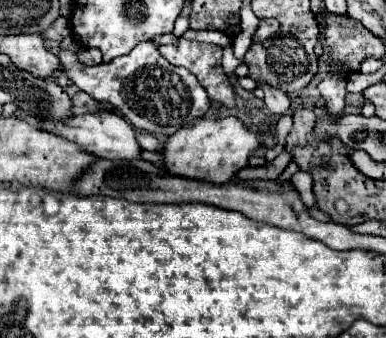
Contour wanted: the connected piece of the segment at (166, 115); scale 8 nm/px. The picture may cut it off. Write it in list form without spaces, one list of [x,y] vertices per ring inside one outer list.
[[[61,16],[41,36],[45,40],[47,50],[57,54],[65,74],[79,90],[87,92],[97,102],[107,102],[115,106],[115,110],[121,112],[137,130],[145,130],[159,138],[167,138],[187,122],[205,116],[205,112],[209,110],[211,102],[199,80],[189,70],[171,66],[167,60],[163,60],[155,44],[139,42],[139,46],[135,46],[129,54],[113,58],[113,62],[85,66],[79,62],[75,52],[61,48],[63,38],[69,34],[69,18]]]

